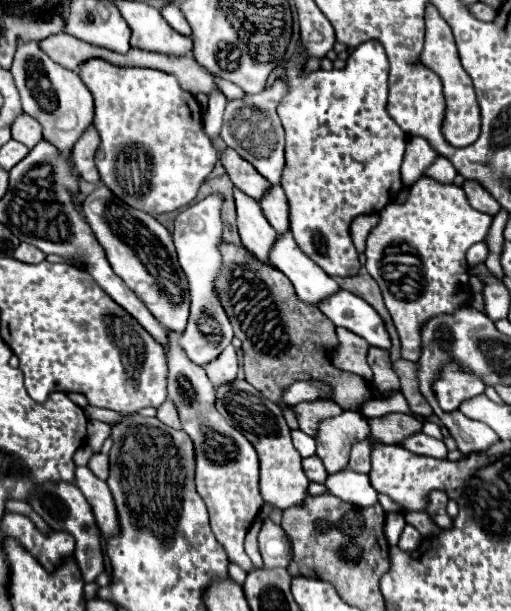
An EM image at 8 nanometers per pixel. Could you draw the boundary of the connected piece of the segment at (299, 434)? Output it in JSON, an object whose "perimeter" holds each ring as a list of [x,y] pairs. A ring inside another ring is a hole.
{"perimeter":[[[292,430],[292,440],[296,450],[300,452],[300,456],[308,458],[308,456],[316,456],[316,440],[308,434],[304,434],[302,430]]]}

